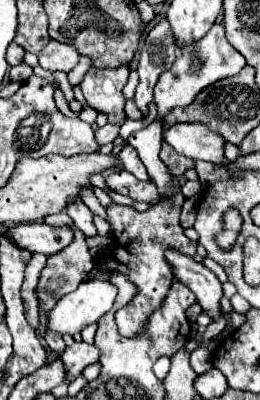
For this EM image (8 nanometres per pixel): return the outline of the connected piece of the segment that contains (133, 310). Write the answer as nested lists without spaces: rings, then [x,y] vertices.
[[[176,193],[170,199],[164,199],[152,205],[148,211],[136,211],[134,207],[110,203],[106,207],[106,221],[112,227],[112,243],[104,247],[104,251],[96,259],[96,267],[88,273],[88,279],[110,279],[112,273],[126,275],[136,285],[136,295],[128,305],[120,310],[120,316],[115,316],[119,333],[123,337],[132,337],[138,327],[146,321],[146,317],[158,309],[162,297],[166,297],[172,281],[174,269],[166,259],[166,251],[176,249],[188,257],[196,255],[196,243],[190,241],[180,227],[180,209],[184,203],[184,195]]]

